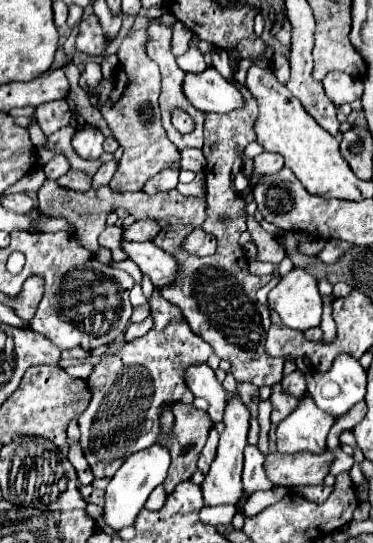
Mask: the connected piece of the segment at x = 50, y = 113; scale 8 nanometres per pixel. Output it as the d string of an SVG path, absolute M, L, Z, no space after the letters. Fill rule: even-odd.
M47 101L35 107L35 119L45 135L51 135L53 131L69 125L71 117L73 111L67 101Z

